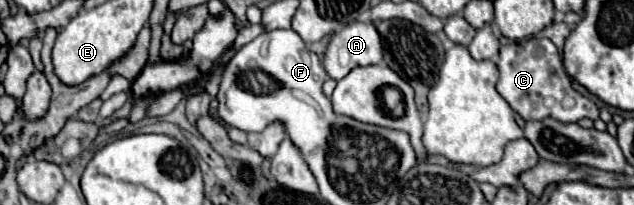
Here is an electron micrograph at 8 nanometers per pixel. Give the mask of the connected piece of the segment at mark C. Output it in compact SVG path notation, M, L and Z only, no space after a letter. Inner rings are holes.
M533 37L503 45L497 67L499 67L497 91L505 97L511 109L523 121L543 121L547 117L553 117L555 121L561 123L575 123L583 117L589 117L593 121L599 119L597 105L573 89L571 79L563 69L559 51L549 39Z

